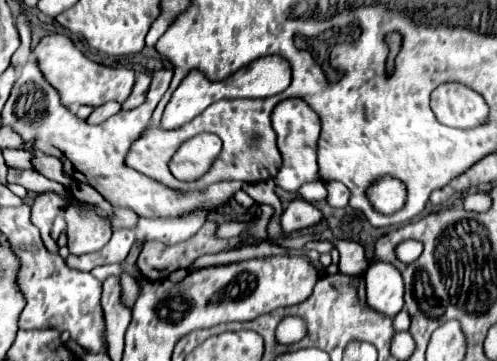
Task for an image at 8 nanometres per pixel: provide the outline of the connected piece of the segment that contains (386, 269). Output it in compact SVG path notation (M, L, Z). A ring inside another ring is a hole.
M372 264L366 274L368 306L386 318L394 318L404 308L404 284L400 272L390 264Z

